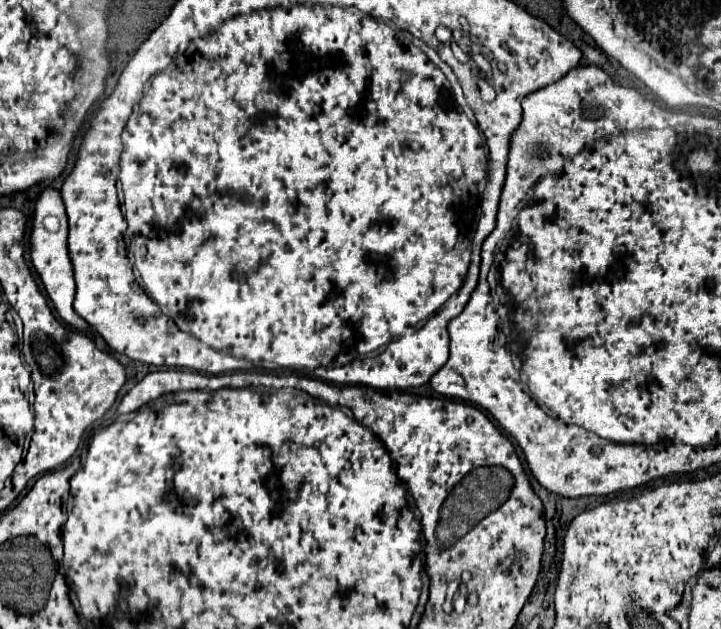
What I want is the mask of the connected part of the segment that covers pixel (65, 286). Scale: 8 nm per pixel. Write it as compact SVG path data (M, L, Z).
M46 188L38 202L36 202L36 212L34 212L34 222L32 222L32 264L58 312L58 316L70 324L76 330L88 330L88 324L84 318L80 318L74 308L74 272L72 272L72 262L68 258L68 218L66 210L60 198L60 192L54 188Z

